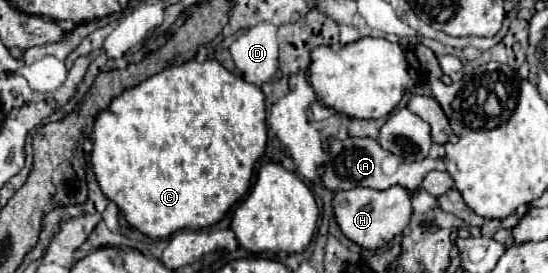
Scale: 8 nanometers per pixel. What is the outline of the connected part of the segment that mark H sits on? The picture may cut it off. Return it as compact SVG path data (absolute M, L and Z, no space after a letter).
M394 185L386 191L376 191L368 187L354 187L348 191L338 191L334 193L332 199L334 207L334 217L342 229L342 233L358 243L364 249L380 249L386 243L390 243L394 237L402 235L402 231L408 227L410 217L412 217L412 197L406 187Z

